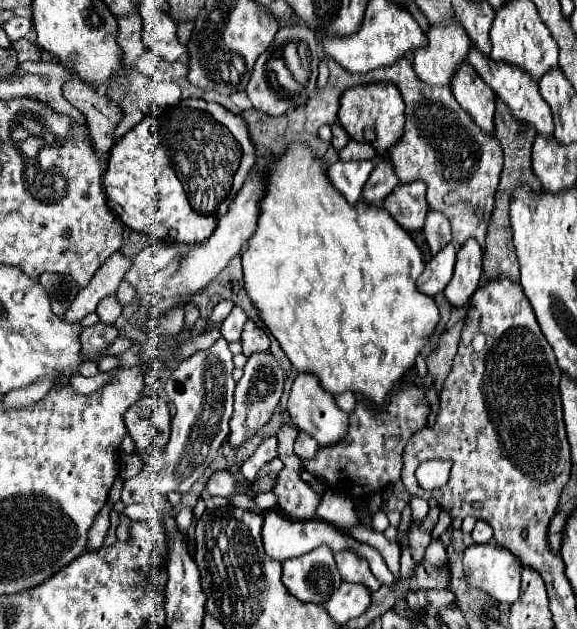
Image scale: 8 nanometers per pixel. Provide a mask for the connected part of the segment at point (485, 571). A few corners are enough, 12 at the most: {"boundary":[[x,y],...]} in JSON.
{"boundary":[[471,545],[467,581],[501,603],[521,593],[523,563],[497,545]]}

